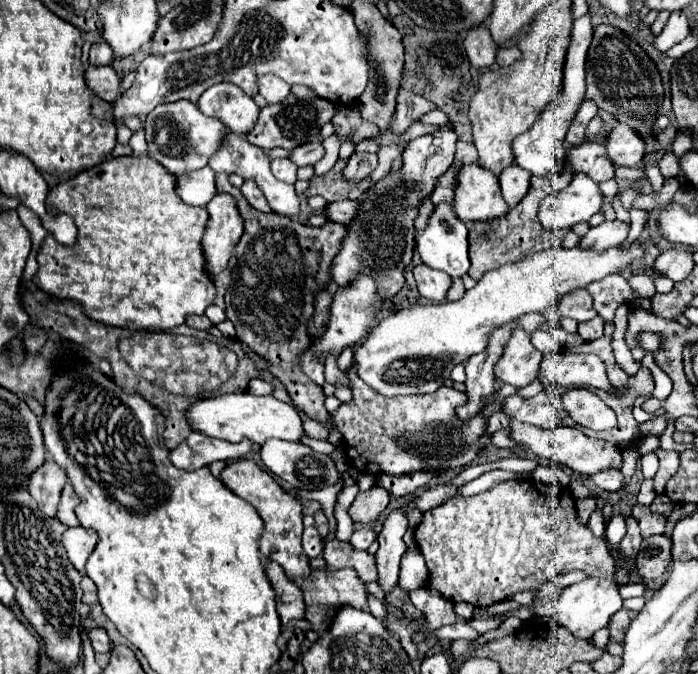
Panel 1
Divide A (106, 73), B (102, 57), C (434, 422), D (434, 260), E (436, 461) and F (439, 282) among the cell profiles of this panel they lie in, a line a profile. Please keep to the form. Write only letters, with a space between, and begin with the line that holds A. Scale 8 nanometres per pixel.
A
B
C E
D
F

